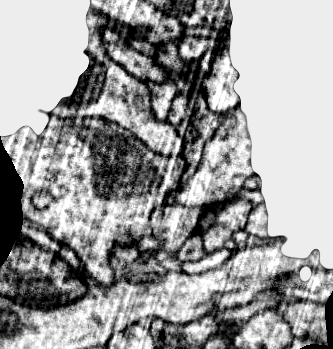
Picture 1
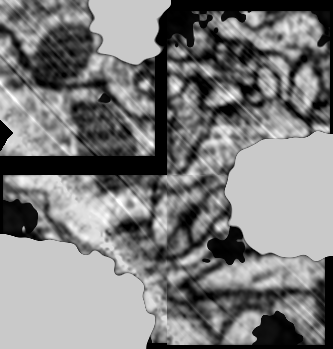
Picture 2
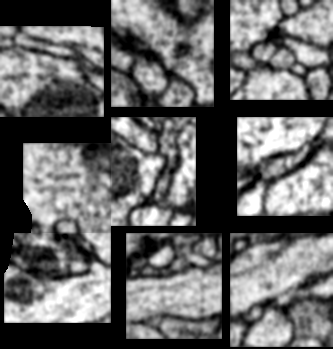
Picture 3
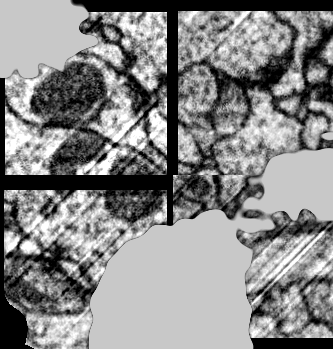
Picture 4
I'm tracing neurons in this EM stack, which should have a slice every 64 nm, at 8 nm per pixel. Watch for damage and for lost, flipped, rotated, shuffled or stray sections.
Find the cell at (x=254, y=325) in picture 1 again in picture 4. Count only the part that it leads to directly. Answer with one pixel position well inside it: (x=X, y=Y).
(x=289, y=307)

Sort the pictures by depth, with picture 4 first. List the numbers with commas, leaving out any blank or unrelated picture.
4, 3, 1, 2

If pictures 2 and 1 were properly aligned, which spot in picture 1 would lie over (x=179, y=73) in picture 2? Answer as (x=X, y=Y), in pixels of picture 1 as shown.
(x=188, y=69)

